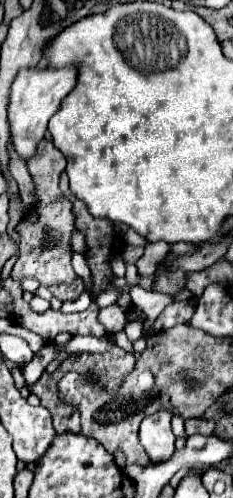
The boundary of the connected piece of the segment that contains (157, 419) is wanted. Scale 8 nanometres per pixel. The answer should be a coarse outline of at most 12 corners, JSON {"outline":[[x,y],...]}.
{"outline":[[171,414],[145,416],[139,440],[153,462],[175,452]]}

